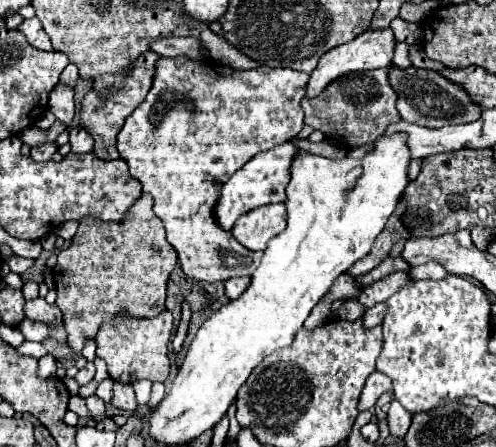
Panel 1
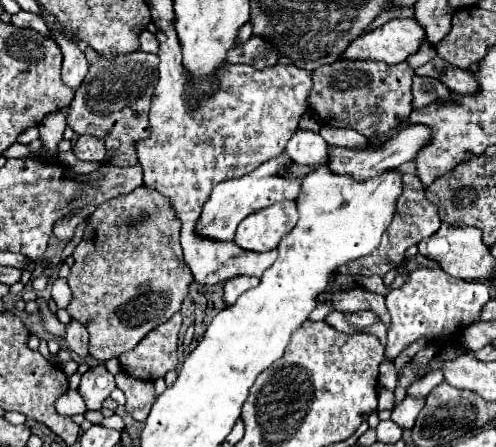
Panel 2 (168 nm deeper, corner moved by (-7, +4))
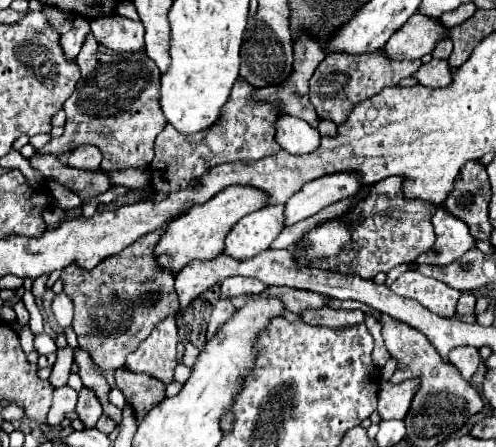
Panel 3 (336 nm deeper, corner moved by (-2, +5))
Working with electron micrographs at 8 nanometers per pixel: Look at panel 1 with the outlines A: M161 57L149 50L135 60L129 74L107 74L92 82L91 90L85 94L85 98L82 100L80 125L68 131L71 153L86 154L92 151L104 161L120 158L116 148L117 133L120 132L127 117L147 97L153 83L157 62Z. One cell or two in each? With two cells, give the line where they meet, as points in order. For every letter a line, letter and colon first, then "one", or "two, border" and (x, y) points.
A: two, border (80, 125), (90, 133), (93, 141), (92, 150)

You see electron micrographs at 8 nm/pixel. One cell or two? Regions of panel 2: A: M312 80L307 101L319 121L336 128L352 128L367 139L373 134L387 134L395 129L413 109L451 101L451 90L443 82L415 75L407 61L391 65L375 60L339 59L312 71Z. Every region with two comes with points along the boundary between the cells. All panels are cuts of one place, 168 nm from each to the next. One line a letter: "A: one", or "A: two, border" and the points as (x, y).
A: two, border (415, 75), (410, 86), (411, 105), (413, 108)

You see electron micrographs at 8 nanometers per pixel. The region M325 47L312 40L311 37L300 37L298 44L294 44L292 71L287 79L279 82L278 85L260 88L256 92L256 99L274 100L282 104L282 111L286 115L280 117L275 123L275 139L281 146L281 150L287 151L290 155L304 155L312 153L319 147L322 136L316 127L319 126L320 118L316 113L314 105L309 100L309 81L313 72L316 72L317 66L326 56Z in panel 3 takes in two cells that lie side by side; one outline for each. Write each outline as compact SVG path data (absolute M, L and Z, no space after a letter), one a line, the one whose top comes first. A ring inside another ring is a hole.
M300 37L298 44L294 44L292 71L287 79L279 82L278 85L268 86L268 88L260 88L256 92L256 99L259 100L274 100L282 104L282 111L286 115L292 115L293 117L299 117L303 121L311 124L312 127L318 127L320 123L319 115L316 113L314 105L309 100L309 81L313 72L316 72L317 66L321 63L321 60L326 56L325 47L321 46L312 40L311 37Z
M283 115L275 123L275 139L281 150L287 151L290 155L304 155L319 147L322 136L319 130L303 119Z

